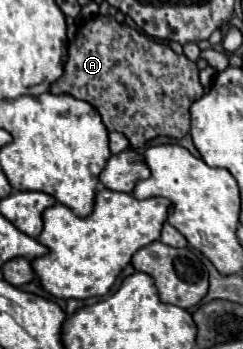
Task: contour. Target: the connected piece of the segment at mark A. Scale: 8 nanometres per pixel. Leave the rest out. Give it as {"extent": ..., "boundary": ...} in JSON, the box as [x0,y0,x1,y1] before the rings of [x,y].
{"extent":[49,16,205,150],"boundary":[[[95,16],[77,30],[75,40],[69,44],[67,62],[63,68],[63,76],[55,80],[49,88],[51,94],[69,94],[79,100],[89,102],[103,118],[107,130],[115,130],[127,136],[129,144],[135,150],[143,150],[145,144],[163,134],[171,138],[183,138],[189,132],[191,116],[189,108],[199,96],[203,96],[205,88],[199,82],[199,68],[187,56],[175,54],[169,44],[155,42],[145,34],[137,32],[127,24],[119,24],[111,16]]]}

